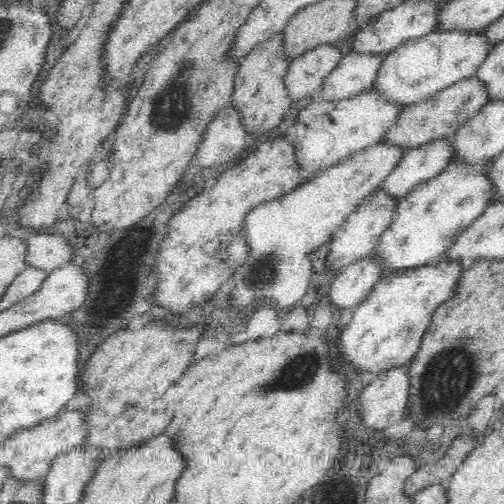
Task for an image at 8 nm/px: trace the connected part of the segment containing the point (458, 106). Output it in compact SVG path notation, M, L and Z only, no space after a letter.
M475 76L460 79L448 88L434 93L425 101L403 107L395 121L385 130L380 141L407 151L420 148L428 142L449 138L469 118L476 116L487 103L487 92Z

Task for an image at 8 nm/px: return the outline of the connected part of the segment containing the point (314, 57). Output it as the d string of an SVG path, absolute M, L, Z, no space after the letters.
M322 44L290 60L283 83L291 100L300 100L310 96L315 97L322 86L324 78L330 74L332 69L339 65L342 57L338 44Z

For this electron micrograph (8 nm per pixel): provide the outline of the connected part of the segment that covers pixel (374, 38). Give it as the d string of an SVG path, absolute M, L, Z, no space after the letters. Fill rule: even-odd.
M404 1L394 8L385 10L368 28L356 29L353 33L351 52L378 57L386 56L399 44L434 32L435 12L441 2Z

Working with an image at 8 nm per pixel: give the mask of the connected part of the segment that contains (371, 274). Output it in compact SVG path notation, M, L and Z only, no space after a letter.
M371 255L362 260L352 262L350 266L346 266L343 270L335 275L336 278L330 284L328 290L328 300L333 310L350 310L359 305L372 292L373 286L384 276L381 274L381 268L371 260Z

